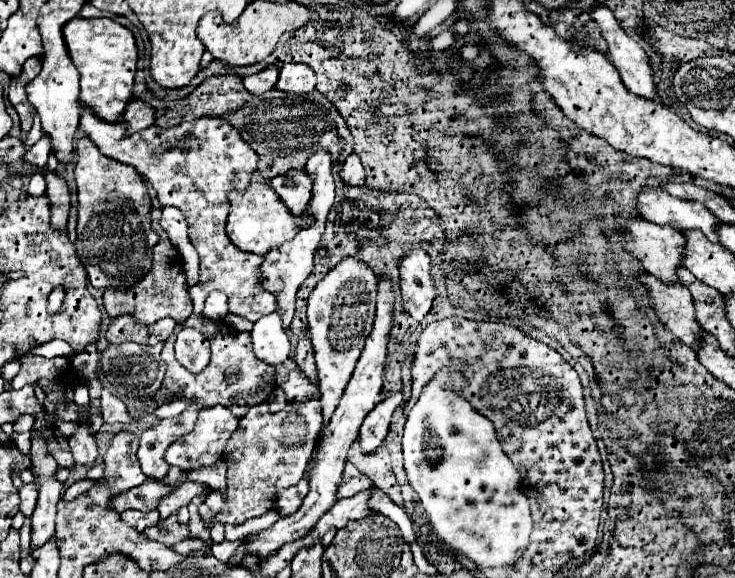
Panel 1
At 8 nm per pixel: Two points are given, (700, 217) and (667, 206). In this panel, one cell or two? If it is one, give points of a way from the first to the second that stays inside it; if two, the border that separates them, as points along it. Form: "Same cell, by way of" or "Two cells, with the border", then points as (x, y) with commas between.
Same cell, by way of (681, 210)

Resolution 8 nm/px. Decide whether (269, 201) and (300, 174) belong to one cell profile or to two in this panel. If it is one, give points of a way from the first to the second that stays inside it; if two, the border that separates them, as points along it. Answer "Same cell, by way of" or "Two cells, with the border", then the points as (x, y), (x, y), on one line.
Two cells, with the border (269, 182), (270, 187), (278, 194), (278, 197), (282, 199), (294, 215), (300, 216), (305, 214)

